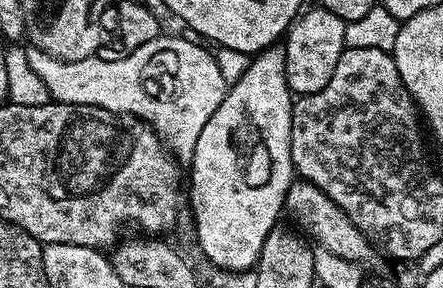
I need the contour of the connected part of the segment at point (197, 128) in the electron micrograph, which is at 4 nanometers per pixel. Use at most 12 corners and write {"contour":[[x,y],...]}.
{"contour":[[202,42],[29,55],[53,101],[133,114],[188,164],[228,89]]}

